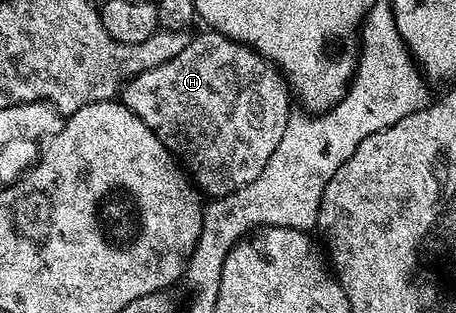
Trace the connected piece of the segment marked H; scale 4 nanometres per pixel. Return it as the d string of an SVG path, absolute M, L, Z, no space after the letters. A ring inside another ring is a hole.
M195 33L188 48L184 48L180 56L129 79L120 98L125 109L140 116L140 120L144 120L148 128L152 128L152 132L166 146L167 151L184 163L193 185L203 195L211 194L209 197L217 200L244 188L244 184L260 176L264 164L268 164L268 156L276 152L276 144L280 144L286 125L292 121L292 100L279 75L273 69L267 68L263 59L251 47L233 42L224 34L205 33Z

